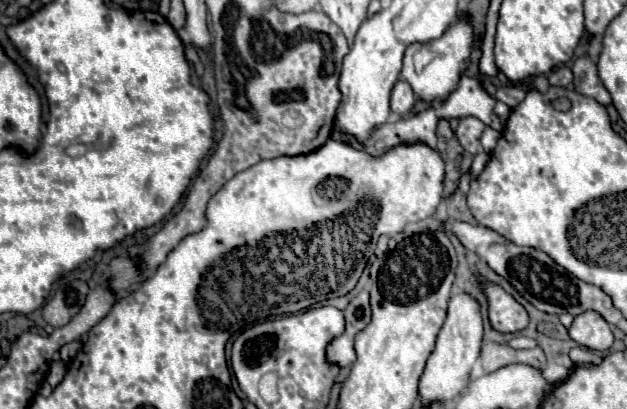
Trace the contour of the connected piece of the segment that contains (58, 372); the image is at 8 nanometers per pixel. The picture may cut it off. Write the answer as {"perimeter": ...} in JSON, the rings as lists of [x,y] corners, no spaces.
{"perimeter":[[[58,360],[58,362],[52,362],[50,364],[50,370],[48,370],[48,382],[50,382],[50,386],[54,388],[56,384],[60,384],[60,380],[64,378],[64,374],[66,374],[66,364],[62,362],[62,360]]]}

